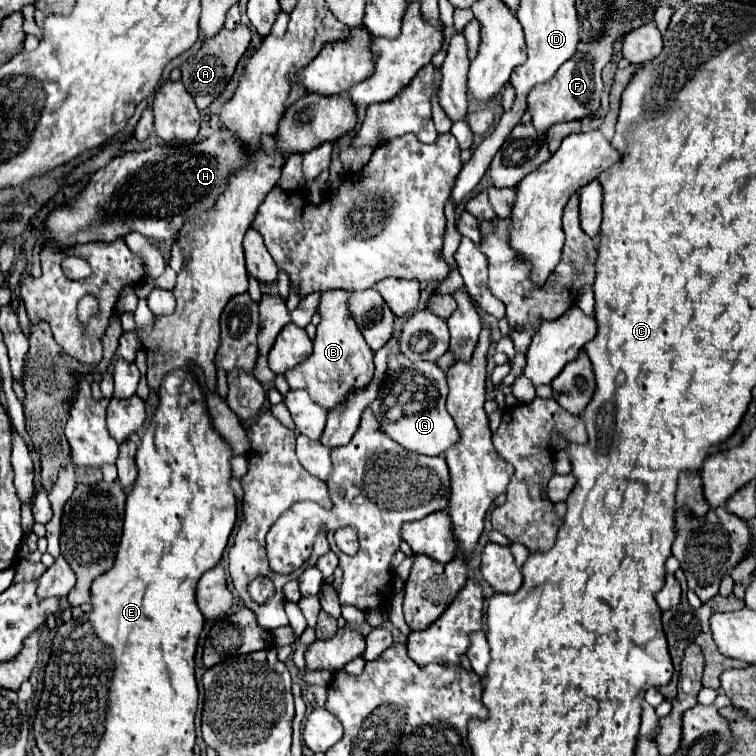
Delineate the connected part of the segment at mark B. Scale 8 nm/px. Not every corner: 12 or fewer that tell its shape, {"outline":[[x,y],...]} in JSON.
{"outline":[[349,290],[321,292],[307,362],[287,370],[325,410],[373,378]]}

